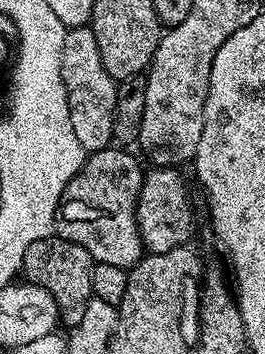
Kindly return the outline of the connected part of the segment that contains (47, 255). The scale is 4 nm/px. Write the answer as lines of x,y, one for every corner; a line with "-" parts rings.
60,237
40,239
27,249
23,257
23,275
28,282
35,286
42,286
51,293
51,297
58,303
60,322
66,328
72,329
83,321
83,309
87,309
90,299
93,298
93,286
91,285
91,273
94,261
83,249
83,245
75,245
71,241

